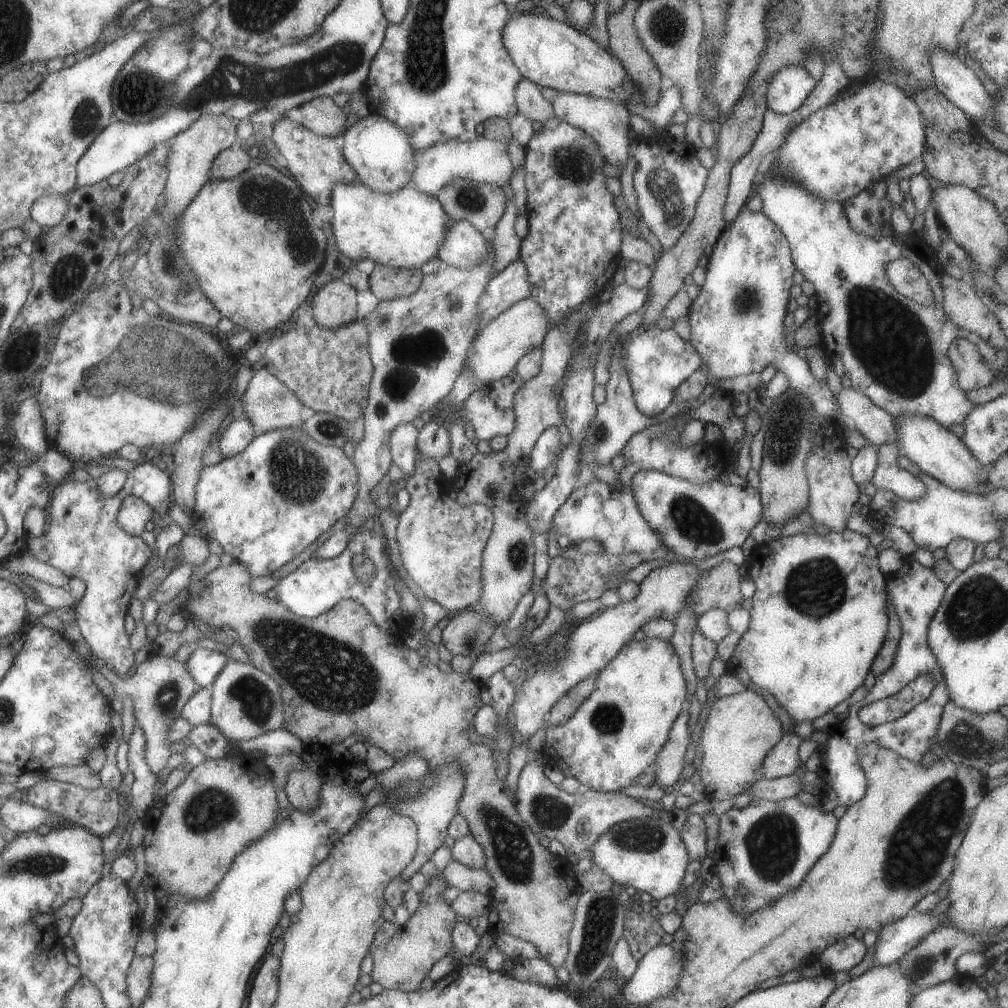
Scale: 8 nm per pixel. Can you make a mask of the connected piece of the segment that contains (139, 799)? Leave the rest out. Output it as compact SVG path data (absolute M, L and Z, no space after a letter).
M134 722L134 727L128 739L128 749L126 761L133 781L130 789L131 808L139 820L145 816L151 808L156 794L157 781L149 767L144 761L144 734L138 722Z

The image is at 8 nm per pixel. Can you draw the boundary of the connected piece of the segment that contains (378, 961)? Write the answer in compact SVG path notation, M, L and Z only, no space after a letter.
M439 874L427 878L427 885L418 892L419 906L415 912L409 914L409 918L401 925L393 923L393 921L383 921L383 924L375 931L368 950L373 959L373 966L369 975L383 989L395 989L403 992L419 989L420 982L427 976L431 966L441 957L447 956L449 952L453 951L451 933L457 916L442 895L447 886L446 880L439 877Z

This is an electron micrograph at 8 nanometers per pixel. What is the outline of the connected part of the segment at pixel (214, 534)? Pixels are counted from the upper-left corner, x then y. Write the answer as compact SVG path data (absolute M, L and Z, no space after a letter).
M302 424L297 426L290 426L287 428L273 429L260 435L257 435L241 452L233 456L221 459L213 465L203 467L198 474L194 492L194 507L192 508L191 516L192 524L201 532L201 536L206 540L216 540L220 547L230 554L235 560L243 563L248 568L252 578L256 576L272 573L277 568L281 568L284 563L289 562L297 556L306 546L310 545L316 538L327 532L334 522L339 518L343 518L350 509L350 506L355 500L358 491L358 474L355 465L342 449L331 446L319 444L313 440L303 429Z

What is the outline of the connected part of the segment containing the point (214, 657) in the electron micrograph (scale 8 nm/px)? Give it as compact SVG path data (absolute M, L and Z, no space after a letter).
M193 646L192 653L184 662L184 666L198 687L209 687L226 660L227 657L223 652Z

